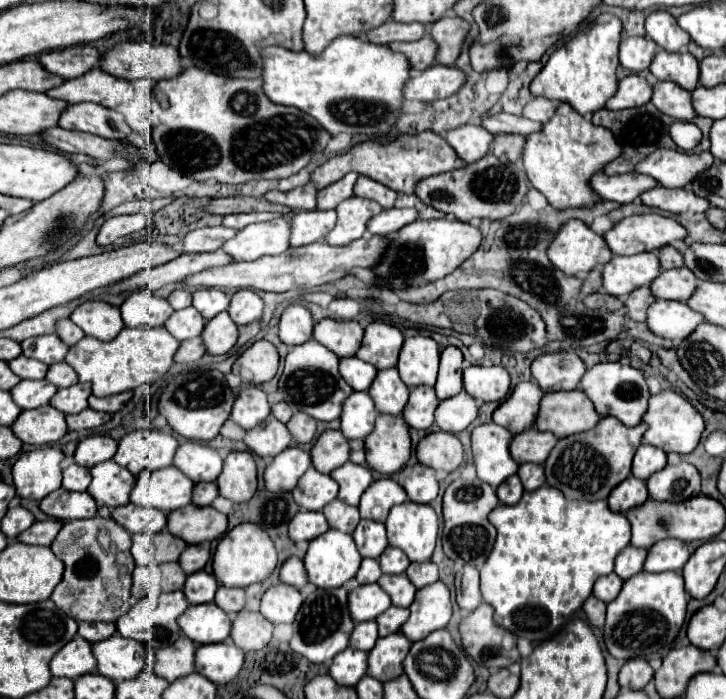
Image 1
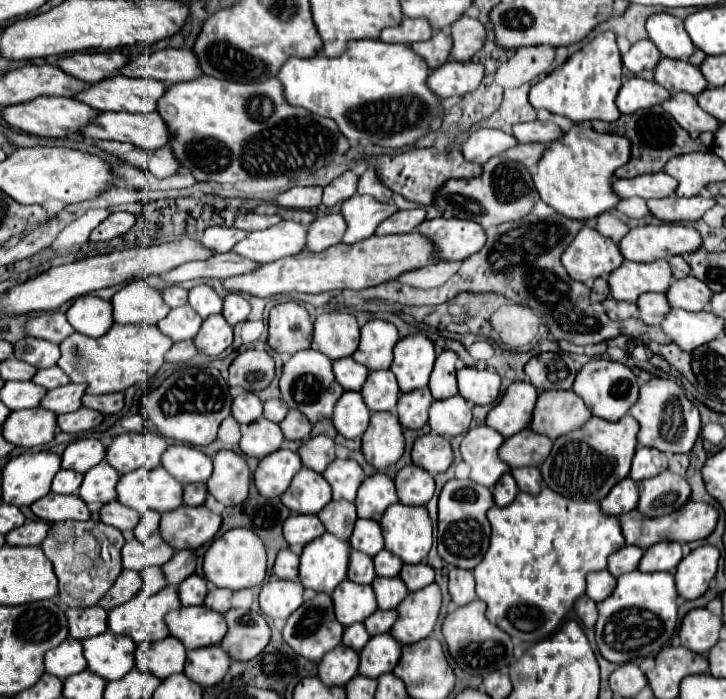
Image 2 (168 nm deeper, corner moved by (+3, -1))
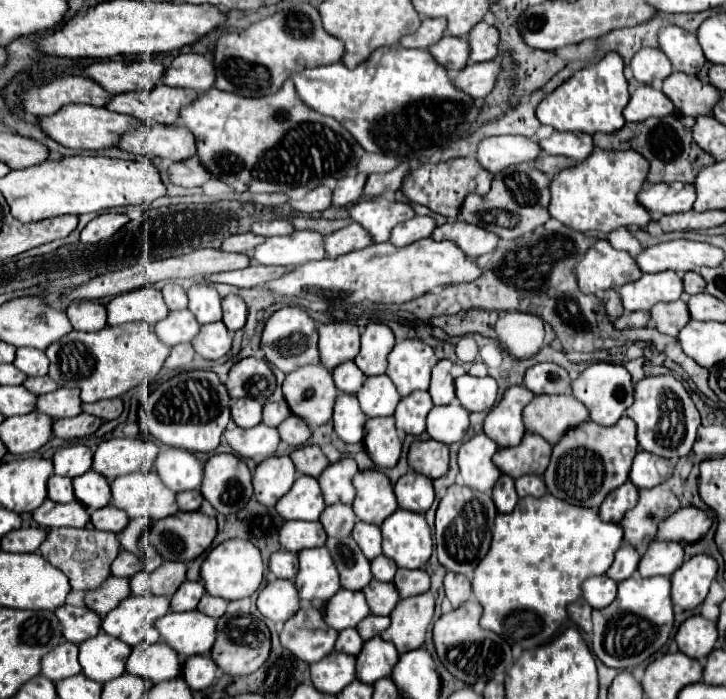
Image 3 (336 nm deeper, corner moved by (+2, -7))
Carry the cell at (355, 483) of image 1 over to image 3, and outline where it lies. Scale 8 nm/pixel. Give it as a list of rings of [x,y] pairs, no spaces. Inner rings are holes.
[[[342,457],[336,463],[330,463],[326,471],[322,471],[318,483],[322,487],[326,505],[334,505],[334,503],[350,505],[354,501],[356,489],[352,485],[352,477],[356,471],[358,471],[356,461],[350,457]]]

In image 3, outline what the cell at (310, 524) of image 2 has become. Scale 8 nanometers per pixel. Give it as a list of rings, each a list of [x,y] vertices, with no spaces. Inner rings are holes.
[[[286,521],[280,529],[280,545],[292,553],[300,553],[308,547],[322,547],[324,543],[326,531],[318,521]]]

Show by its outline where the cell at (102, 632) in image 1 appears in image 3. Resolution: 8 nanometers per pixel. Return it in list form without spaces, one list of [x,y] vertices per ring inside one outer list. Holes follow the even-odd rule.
[[[62,605],[56,611],[56,617],[62,625],[62,635],[70,643],[82,643],[94,635],[100,633],[100,617],[90,611],[88,607],[74,607],[74,605]]]

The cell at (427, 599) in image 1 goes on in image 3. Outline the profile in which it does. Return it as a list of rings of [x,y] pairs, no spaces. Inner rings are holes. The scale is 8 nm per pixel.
[[[422,593],[398,601],[390,613],[390,627],[382,631],[382,639],[394,643],[396,651],[402,655],[410,649],[418,649],[424,643],[426,629],[434,617],[434,597],[432,593]]]

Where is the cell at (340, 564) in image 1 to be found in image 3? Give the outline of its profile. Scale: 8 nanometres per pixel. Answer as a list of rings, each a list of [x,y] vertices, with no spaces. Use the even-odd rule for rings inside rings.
[[[326,547],[300,551],[298,561],[300,565],[294,583],[300,599],[328,601],[340,589],[338,571]]]

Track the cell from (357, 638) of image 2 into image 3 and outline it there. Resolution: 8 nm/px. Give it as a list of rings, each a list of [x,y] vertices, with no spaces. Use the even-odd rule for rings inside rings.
[[[356,629],[340,631],[340,635],[336,639],[336,651],[348,653],[348,655],[358,655],[358,651],[362,649],[362,645],[364,645],[364,641],[360,639],[360,635],[358,635]]]

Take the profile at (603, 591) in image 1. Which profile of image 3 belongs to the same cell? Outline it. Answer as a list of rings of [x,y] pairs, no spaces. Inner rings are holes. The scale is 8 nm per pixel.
[[[606,575],[594,577],[594,579],[586,579],[582,583],[582,593],[584,593],[584,599],[594,609],[604,609],[616,597],[616,583],[610,577],[606,577]]]

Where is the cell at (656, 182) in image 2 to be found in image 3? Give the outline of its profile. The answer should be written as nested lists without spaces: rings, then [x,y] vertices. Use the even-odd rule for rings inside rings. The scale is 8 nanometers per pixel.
[[[658,183],[644,187],[638,199],[648,211],[668,215],[668,213],[690,211],[696,199],[696,191],[692,183]]]

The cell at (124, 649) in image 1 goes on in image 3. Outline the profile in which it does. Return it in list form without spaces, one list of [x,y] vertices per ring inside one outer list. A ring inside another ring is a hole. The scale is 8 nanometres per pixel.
[[[100,631],[100,635],[90,637],[80,645],[78,661],[86,677],[106,683],[126,671],[126,659],[130,651],[130,645],[124,641]]]

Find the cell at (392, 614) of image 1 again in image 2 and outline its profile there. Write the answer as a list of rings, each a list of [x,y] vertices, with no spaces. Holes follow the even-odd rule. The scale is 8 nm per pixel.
[[[377,609],[377,613],[373,613],[371,617],[365,619],[365,627],[369,631],[369,635],[381,635],[381,633],[387,633],[391,631],[393,623],[397,621],[397,613],[395,611],[383,611],[383,609]]]

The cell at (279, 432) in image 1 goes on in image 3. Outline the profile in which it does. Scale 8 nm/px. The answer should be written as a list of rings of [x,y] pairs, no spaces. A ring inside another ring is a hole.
[[[264,423],[252,427],[252,429],[240,429],[226,431],[224,437],[228,439],[228,445],[240,455],[240,457],[252,457],[252,459],[264,459],[276,453],[280,435],[278,429],[268,427]]]

